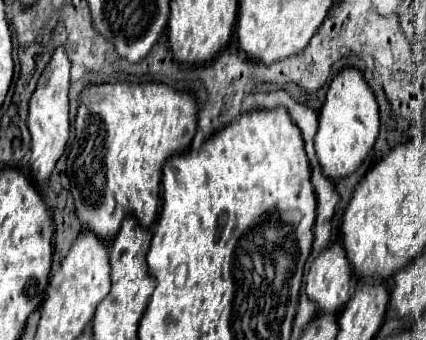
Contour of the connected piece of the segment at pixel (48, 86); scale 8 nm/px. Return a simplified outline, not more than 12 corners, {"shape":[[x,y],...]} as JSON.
{"shape":[[53,52],[29,100],[29,164],[49,180],[69,138],[71,62]]}

